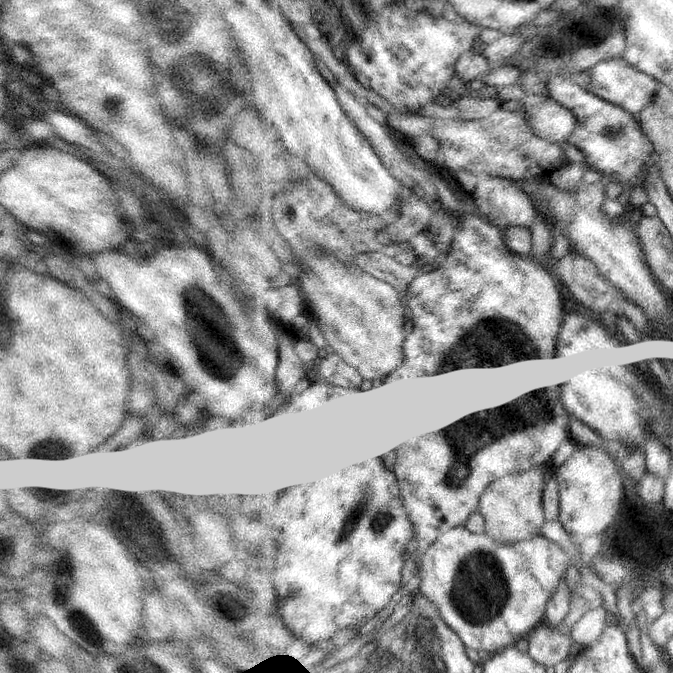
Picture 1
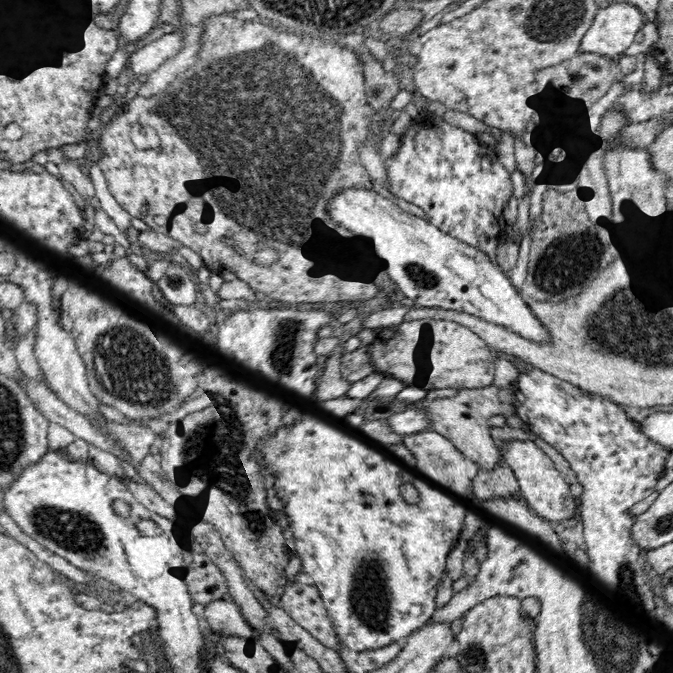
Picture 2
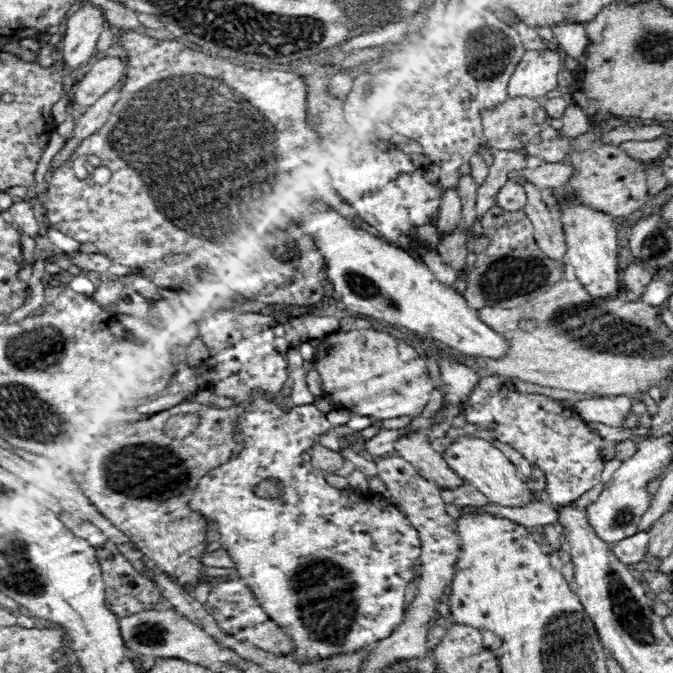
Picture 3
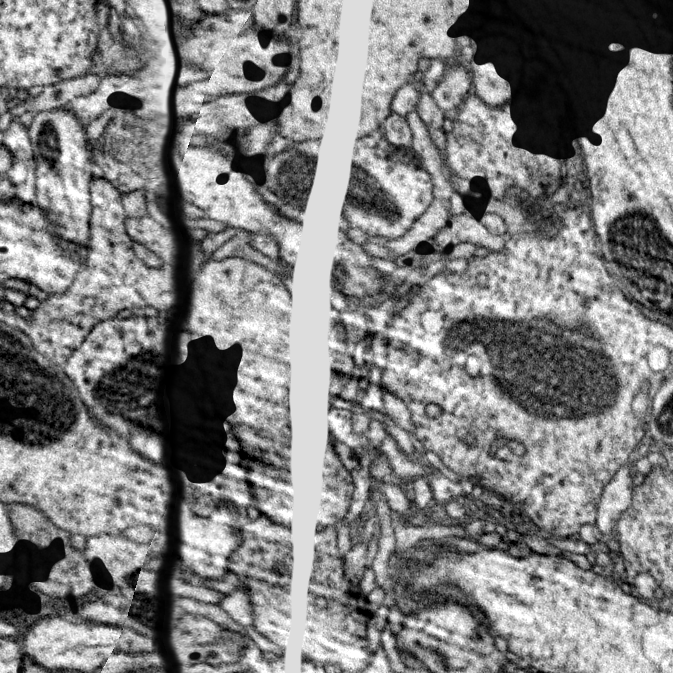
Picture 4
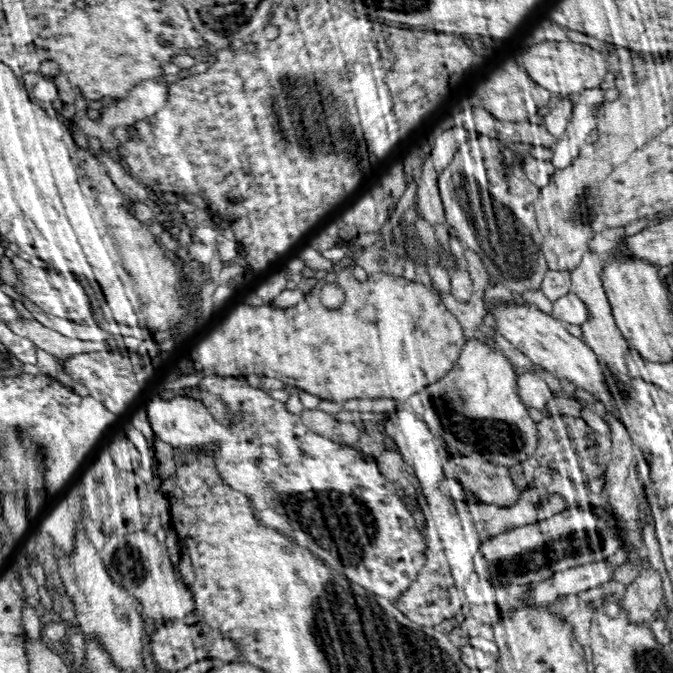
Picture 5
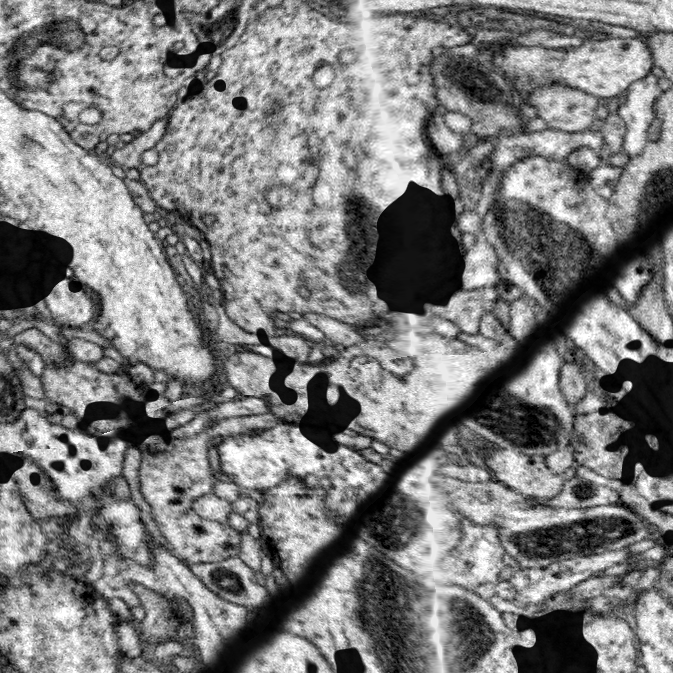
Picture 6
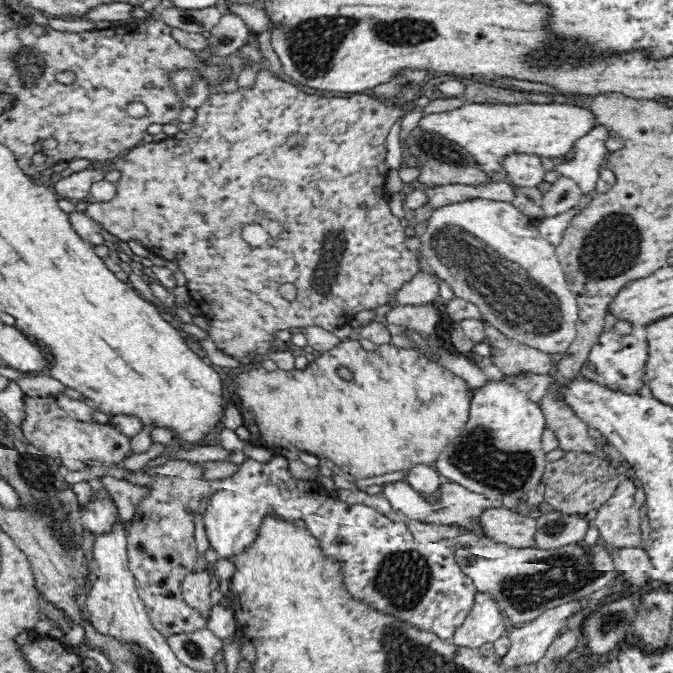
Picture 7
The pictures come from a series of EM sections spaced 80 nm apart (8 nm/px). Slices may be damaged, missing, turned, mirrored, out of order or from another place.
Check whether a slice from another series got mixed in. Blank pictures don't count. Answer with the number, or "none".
1

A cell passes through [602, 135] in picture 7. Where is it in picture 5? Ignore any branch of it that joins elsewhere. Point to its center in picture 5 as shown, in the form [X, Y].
[567, 150]

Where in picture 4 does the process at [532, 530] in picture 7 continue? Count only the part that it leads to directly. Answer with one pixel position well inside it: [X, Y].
[146, 232]

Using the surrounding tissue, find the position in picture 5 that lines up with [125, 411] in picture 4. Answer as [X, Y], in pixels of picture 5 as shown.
[313, 543]

